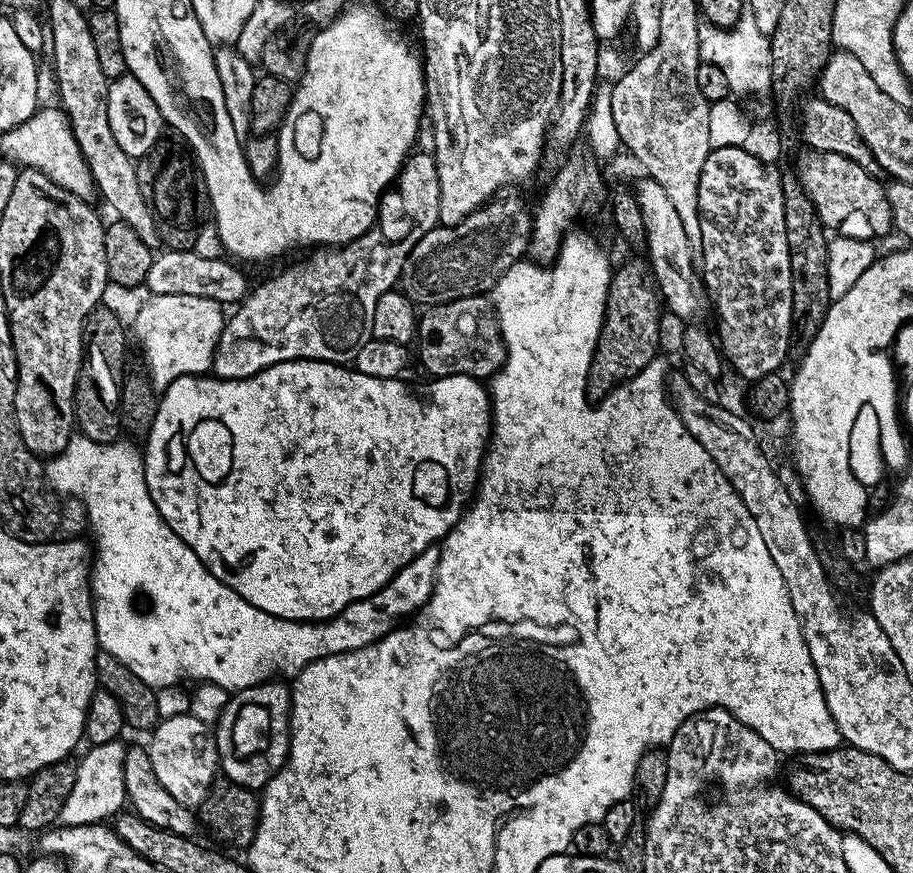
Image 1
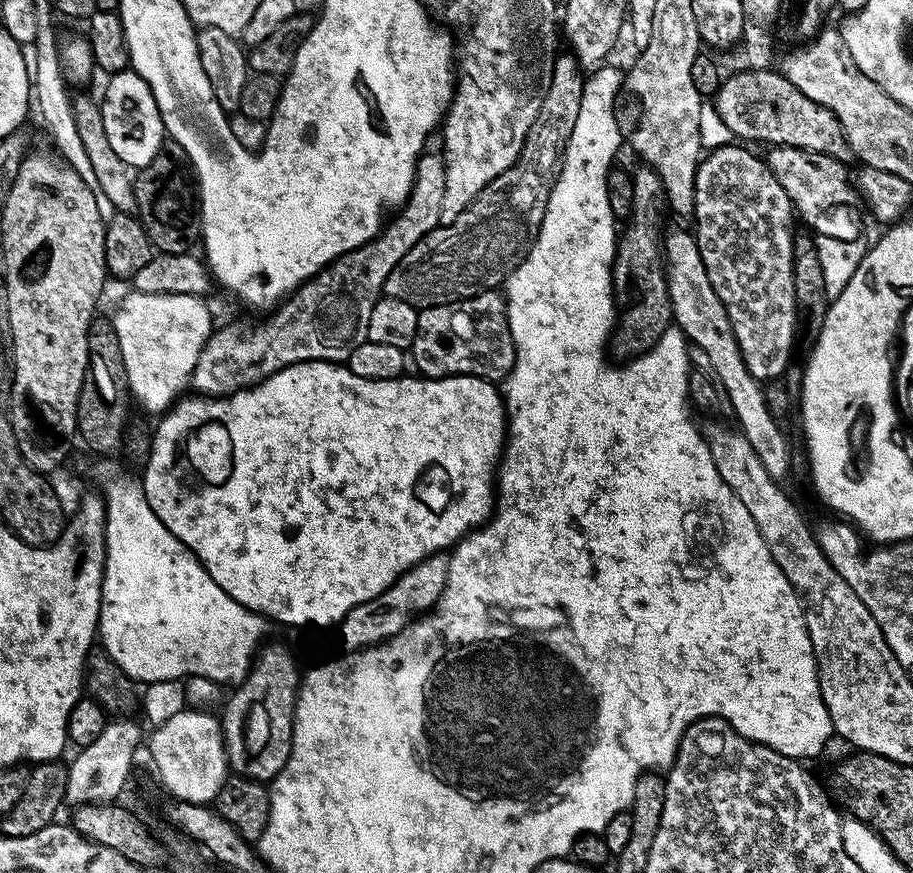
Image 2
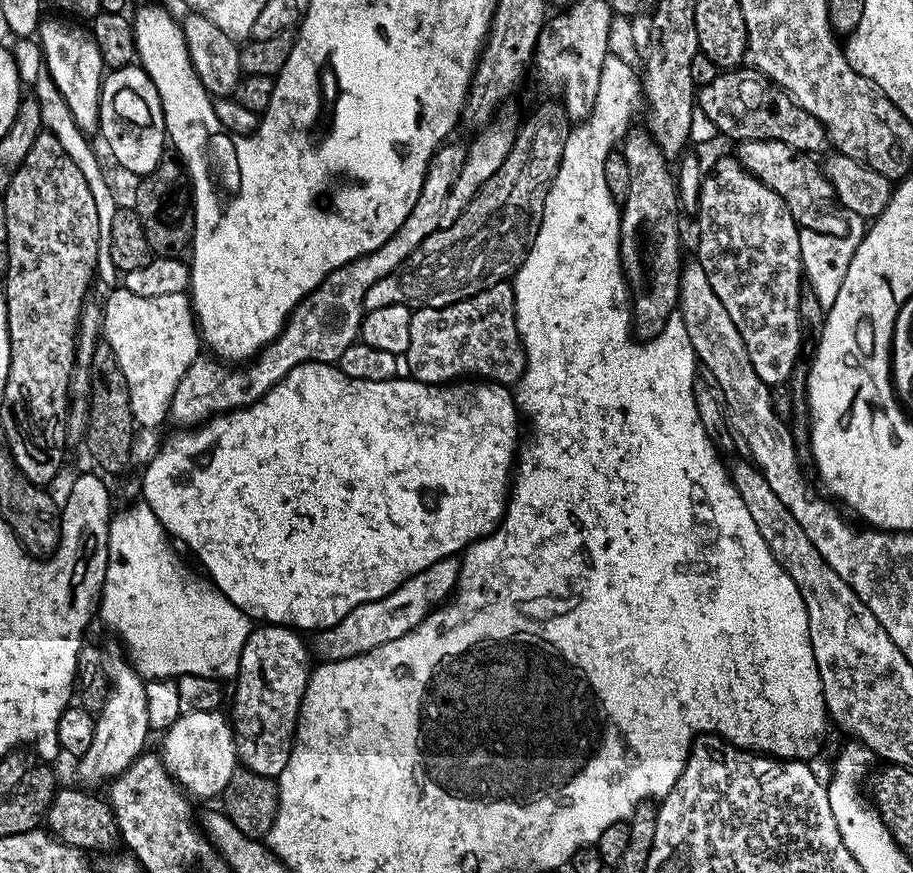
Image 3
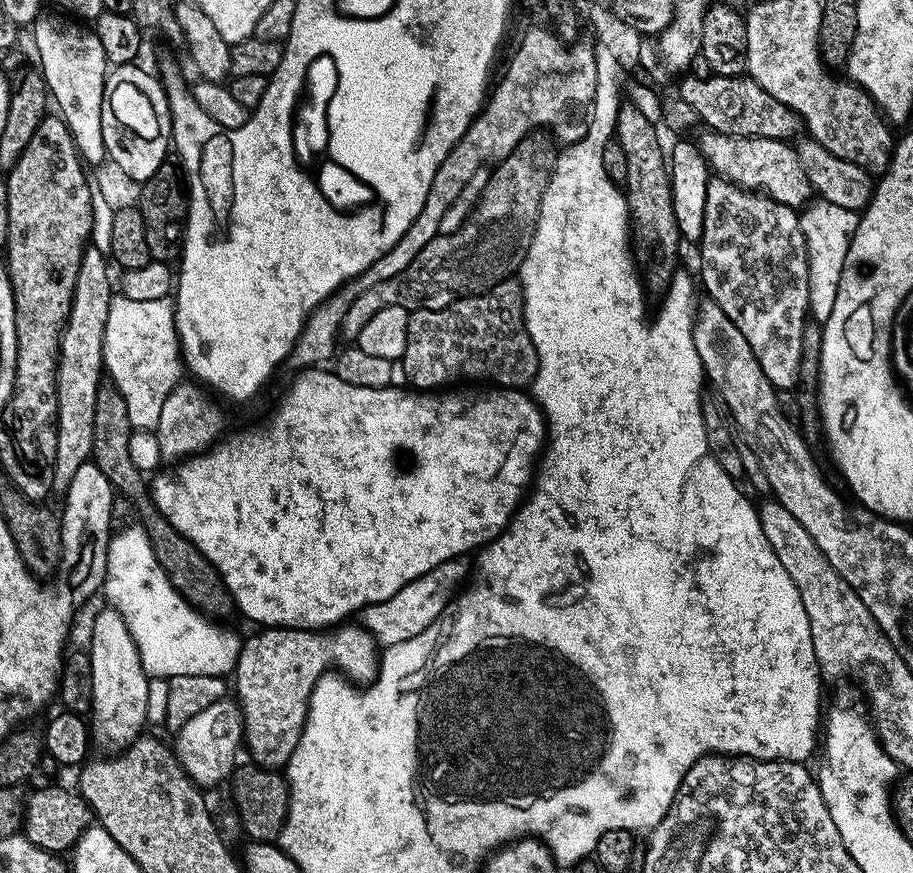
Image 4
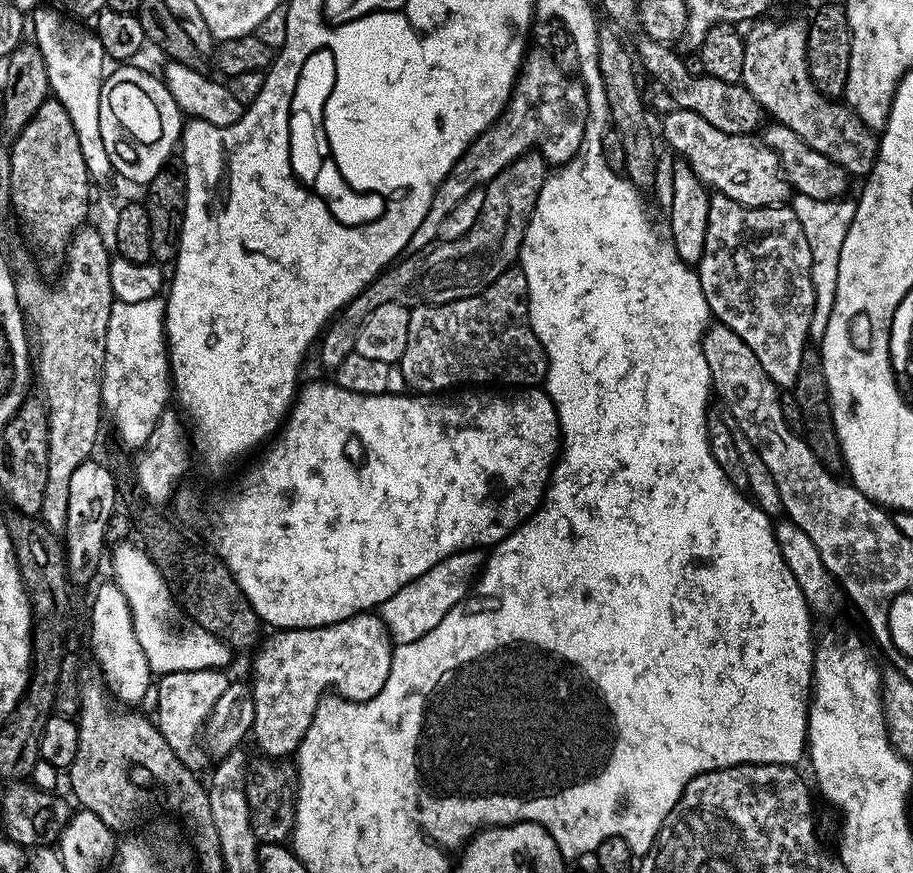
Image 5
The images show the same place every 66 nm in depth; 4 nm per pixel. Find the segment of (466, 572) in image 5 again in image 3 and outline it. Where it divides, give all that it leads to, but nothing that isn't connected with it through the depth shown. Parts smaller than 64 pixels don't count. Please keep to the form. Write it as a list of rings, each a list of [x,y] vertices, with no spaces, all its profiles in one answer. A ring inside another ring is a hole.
[[[447,556],[434,566],[426,566],[409,580],[403,580],[400,585],[386,598],[378,598],[374,602],[366,602],[346,618],[342,618],[334,626],[321,628],[310,640],[310,648],[317,661],[345,660],[351,656],[361,656],[363,652],[374,650],[386,642],[394,642],[394,638],[402,638],[402,634],[410,634],[424,619],[435,612],[456,591],[456,583],[460,577],[460,561],[456,556]]]

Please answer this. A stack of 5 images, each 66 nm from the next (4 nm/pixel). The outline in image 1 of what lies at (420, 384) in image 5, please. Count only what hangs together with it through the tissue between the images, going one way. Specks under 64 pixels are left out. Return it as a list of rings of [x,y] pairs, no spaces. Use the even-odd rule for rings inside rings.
[[[487,295],[433,304],[425,312],[428,313],[418,320],[418,345],[420,360],[429,377],[473,376],[484,382],[500,371],[508,351],[496,317],[496,305]]]

